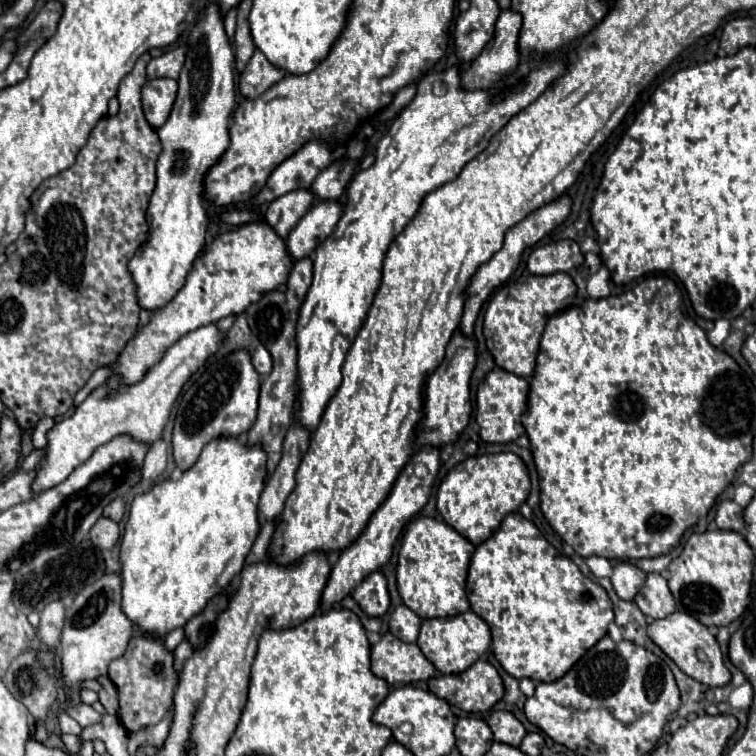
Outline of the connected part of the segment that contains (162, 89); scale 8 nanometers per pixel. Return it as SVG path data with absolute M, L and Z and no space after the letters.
M171 78L149 80L143 86L141 96L143 96L145 118L153 128L159 128L161 124L165 124L165 120L171 114L171 108L177 96L177 80L171 80Z

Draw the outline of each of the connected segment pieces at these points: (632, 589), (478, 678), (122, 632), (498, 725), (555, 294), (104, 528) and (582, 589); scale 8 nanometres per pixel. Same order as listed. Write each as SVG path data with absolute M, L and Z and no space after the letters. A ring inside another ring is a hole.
M621 562L615 570L613 570L613 576L611 576L611 582L613 582L613 588L617 592L617 596L621 596L623 600L633 600L635 594L639 592L641 584L645 582L645 572L629 562Z
M477 660L471 668L467 668L461 674L435 676L427 684L429 684L429 690L435 696L441 696L441 698L449 700L451 706L457 706L457 708L461 708L463 712L469 712L469 714L489 712L495 706L495 702L501 700L501 696L503 696L503 680L501 680L499 672L495 670L495 666L489 664L487 660Z
M105 574L101 580L83 588L65 612L65 626L61 632L61 676L69 690L81 690L85 680L107 676L109 662L121 658L131 640L133 624L121 612L121 578L119 574Z
M493 710L487 716L487 724L493 730L495 740L505 742L509 746L519 746L527 734L525 726L507 710Z
M557 272L549 276L535 276L527 274L515 282L505 284L489 302L483 322L483 334L487 340L487 348L493 354L495 362L523 378L531 378L535 370L535 358L539 352L539 342L543 328L559 310L565 310L573 304L577 294L577 286L569 274Z
M99 518L93 524L89 538L97 548L113 548L119 540L119 526L111 518Z
M519 512L505 516L501 528L477 546L469 566L467 592L471 610L491 628L493 654L503 670L513 678L531 678L533 682L559 680L599 638L607 634L607 626L615 618L605 588L583 576L577 564L559 554L543 538L539 528Z

